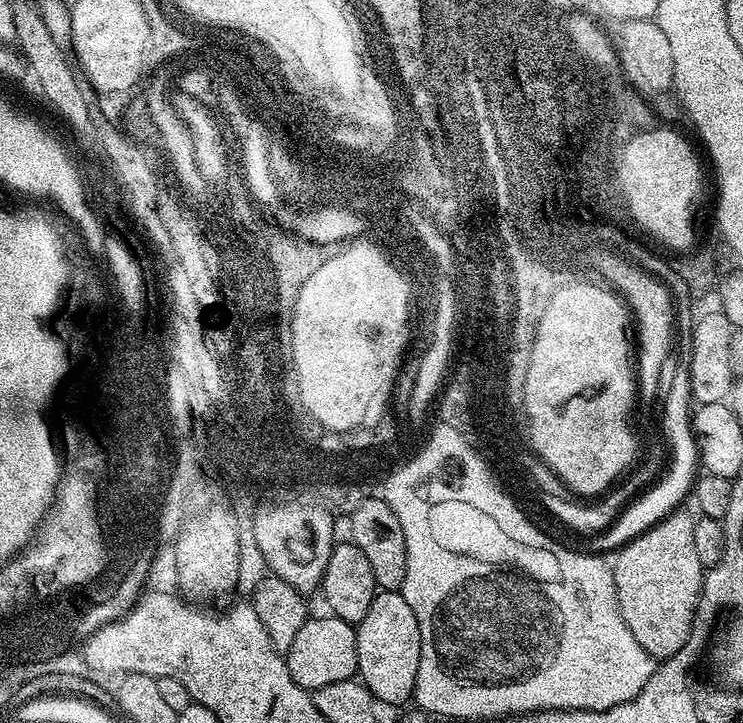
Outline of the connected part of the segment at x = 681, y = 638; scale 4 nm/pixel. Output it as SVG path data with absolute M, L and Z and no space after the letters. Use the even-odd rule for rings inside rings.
M677 510L615 553L610 567L622 618L638 646L663 662L690 638L706 571L694 551L696 516Z

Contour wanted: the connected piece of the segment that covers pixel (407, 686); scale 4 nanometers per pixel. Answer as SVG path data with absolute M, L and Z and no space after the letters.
M377 591L374 602L370 602L370 610L366 610L366 618L362 618L356 628L356 641L358 676L373 697L381 705L411 701L416 690L422 642L418 618L414 618L414 610L410 610L404 595L400 592Z

